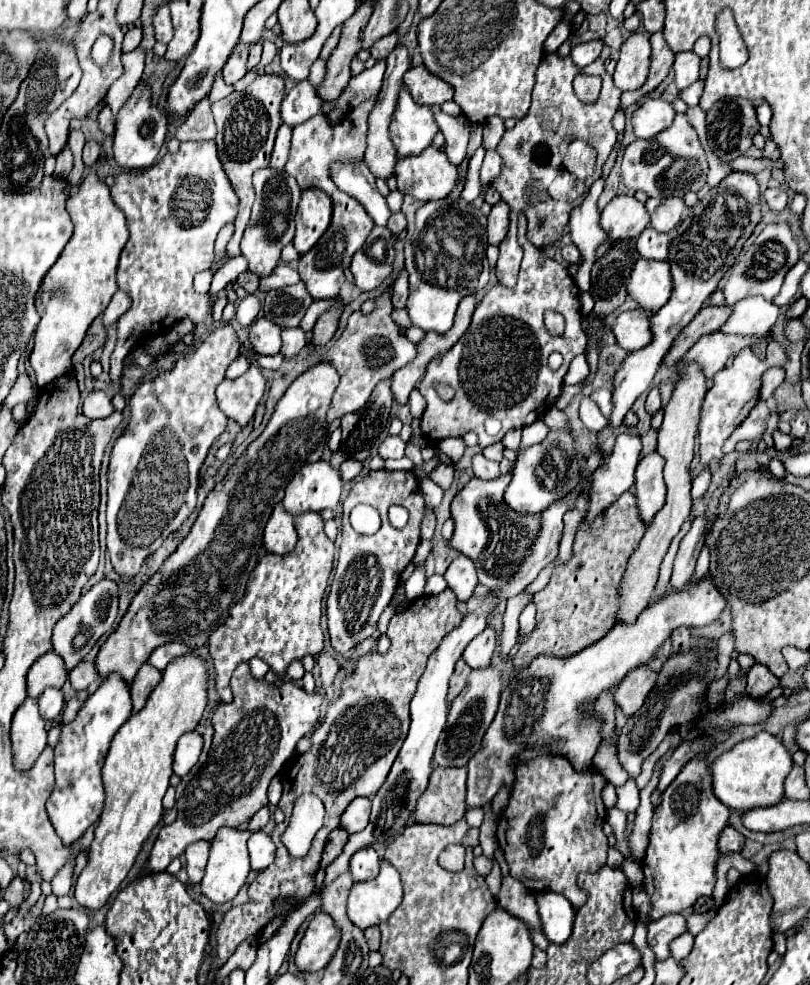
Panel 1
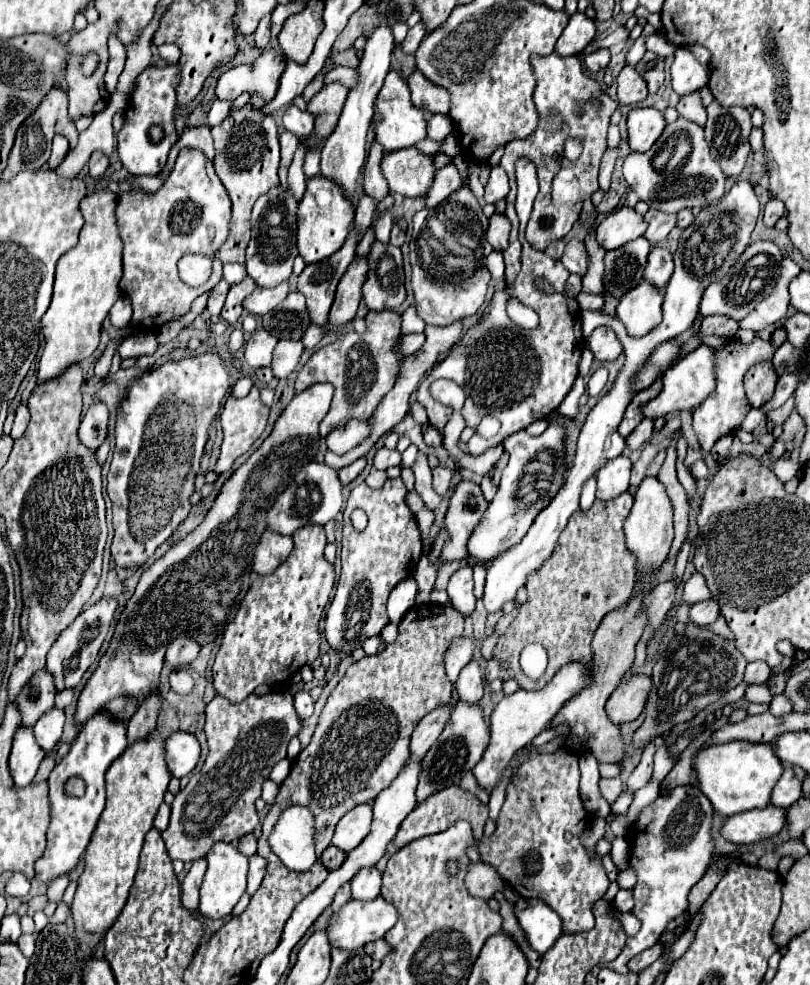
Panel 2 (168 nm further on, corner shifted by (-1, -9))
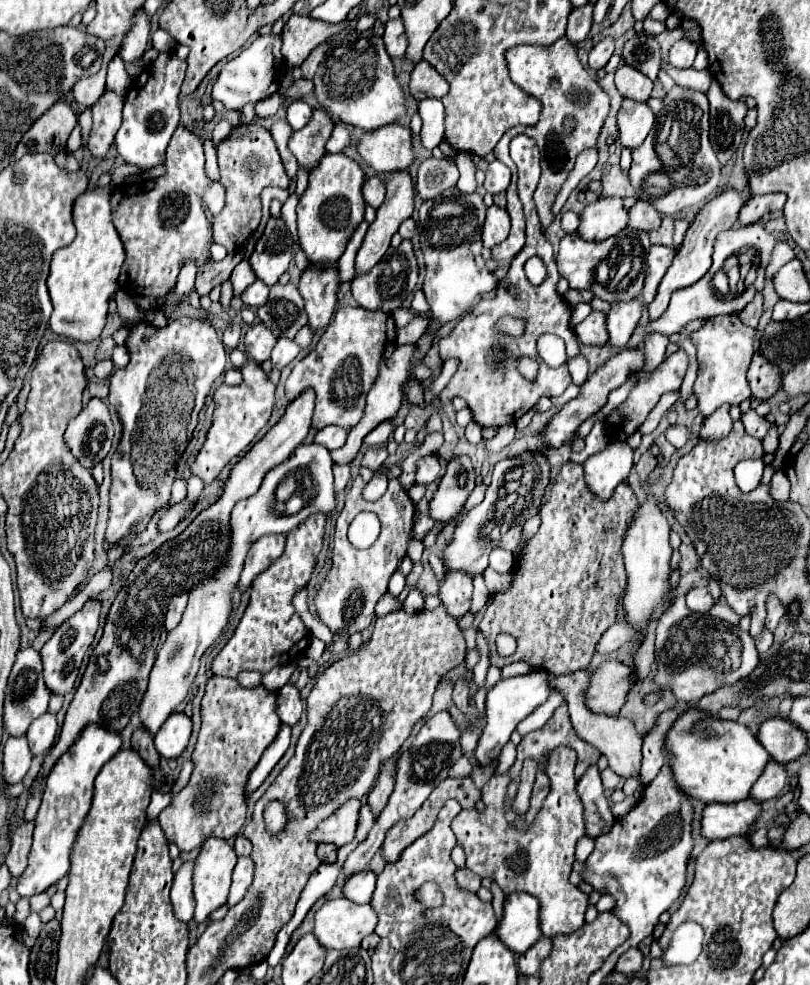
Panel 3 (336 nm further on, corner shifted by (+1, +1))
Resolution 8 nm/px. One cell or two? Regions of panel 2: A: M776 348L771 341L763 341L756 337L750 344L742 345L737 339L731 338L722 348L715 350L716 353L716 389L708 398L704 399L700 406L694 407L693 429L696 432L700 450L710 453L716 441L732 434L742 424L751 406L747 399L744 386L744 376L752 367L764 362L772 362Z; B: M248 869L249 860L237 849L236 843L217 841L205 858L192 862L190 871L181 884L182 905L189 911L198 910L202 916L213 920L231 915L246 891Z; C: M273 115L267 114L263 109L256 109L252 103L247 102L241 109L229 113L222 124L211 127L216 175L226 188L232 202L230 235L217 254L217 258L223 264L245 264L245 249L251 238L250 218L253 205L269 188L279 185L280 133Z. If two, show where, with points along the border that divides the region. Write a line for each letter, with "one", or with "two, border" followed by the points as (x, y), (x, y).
A: one
B: two, border (205, 857), (206, 869), (199, 887), (197, 909)
C: one

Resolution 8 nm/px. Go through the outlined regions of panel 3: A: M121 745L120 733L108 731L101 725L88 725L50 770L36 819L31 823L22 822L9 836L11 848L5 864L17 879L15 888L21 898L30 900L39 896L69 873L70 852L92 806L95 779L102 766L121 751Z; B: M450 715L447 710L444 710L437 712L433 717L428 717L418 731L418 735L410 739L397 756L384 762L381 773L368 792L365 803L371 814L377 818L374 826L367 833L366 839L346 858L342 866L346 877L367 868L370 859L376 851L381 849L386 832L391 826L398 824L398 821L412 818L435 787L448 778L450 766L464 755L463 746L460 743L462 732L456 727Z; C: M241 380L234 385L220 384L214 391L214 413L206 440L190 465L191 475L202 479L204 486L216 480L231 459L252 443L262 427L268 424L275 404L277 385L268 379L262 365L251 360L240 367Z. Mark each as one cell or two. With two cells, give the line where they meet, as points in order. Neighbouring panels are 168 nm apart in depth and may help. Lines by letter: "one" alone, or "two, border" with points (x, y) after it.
A: two, border (33, 821), (32, 839), (30, 841), (26, 866), (17, 878)
B: two, border (397, 756), (394, 762), (392, 788), (388, 800), (378, 814), (378, 817)
C: one

